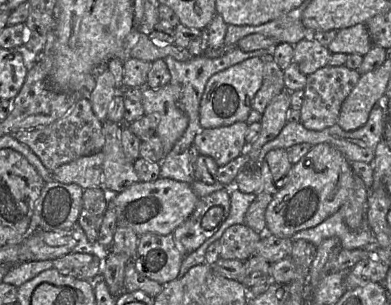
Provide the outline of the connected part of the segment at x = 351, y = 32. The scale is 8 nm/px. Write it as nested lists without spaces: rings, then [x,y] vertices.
[[[364,23],[338,30],[334,40],[327,47],[334,53],[360,54],[364,56],[373,43]]]

